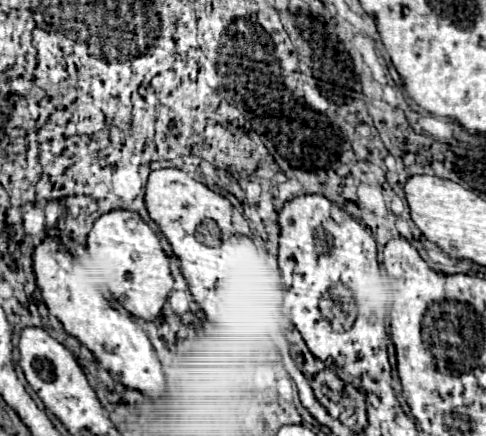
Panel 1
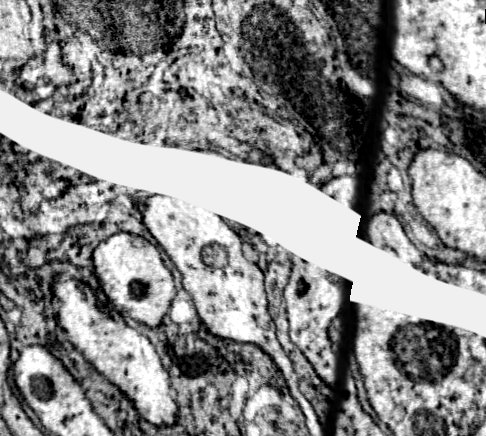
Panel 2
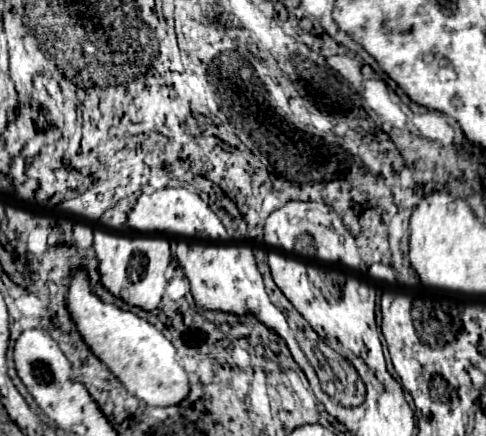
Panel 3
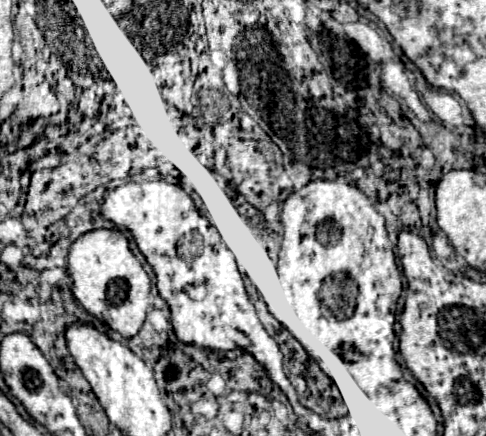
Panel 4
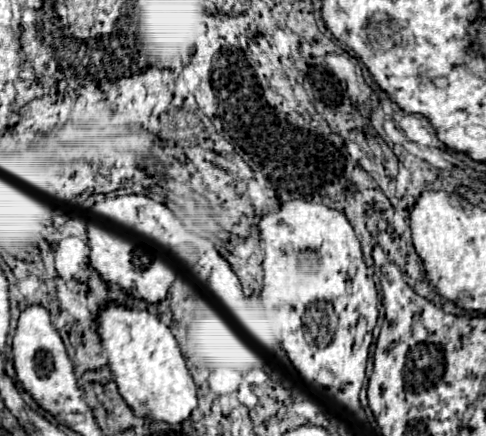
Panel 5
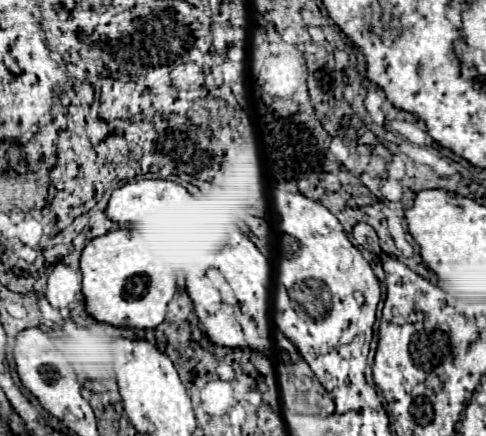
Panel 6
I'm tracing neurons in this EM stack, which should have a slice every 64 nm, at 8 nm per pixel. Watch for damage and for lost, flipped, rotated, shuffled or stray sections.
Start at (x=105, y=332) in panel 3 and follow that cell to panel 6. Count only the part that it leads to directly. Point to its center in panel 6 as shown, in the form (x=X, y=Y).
(x=156, y=402)

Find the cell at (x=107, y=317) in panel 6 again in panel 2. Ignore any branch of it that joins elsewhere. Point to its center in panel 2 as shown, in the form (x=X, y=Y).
(x=129, y=263)

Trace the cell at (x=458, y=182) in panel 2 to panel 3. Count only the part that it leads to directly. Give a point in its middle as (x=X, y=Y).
(x=460, y=270)

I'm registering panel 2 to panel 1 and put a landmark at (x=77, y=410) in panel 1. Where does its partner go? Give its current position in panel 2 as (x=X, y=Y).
(x=76, y=420)

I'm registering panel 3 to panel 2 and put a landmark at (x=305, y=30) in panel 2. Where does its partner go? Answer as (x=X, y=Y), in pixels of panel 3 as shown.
(x=266, y=75)

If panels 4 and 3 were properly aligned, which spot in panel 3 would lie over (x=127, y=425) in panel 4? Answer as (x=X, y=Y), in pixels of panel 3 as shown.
(x=145, y=397)

